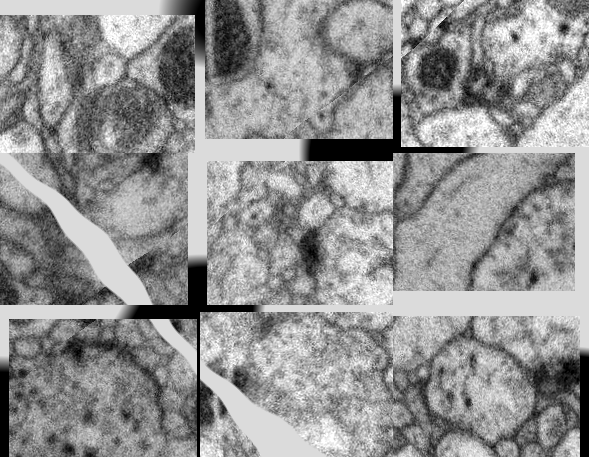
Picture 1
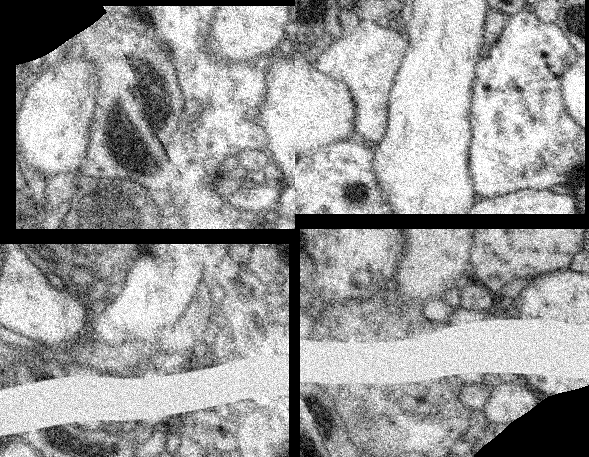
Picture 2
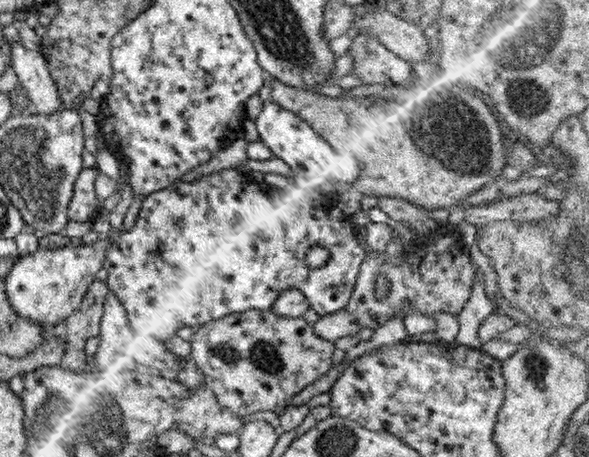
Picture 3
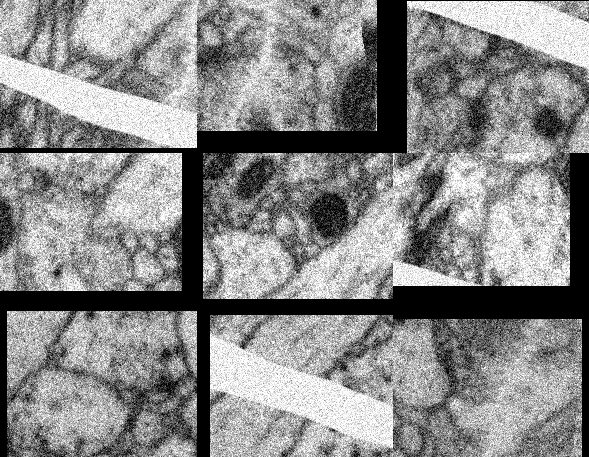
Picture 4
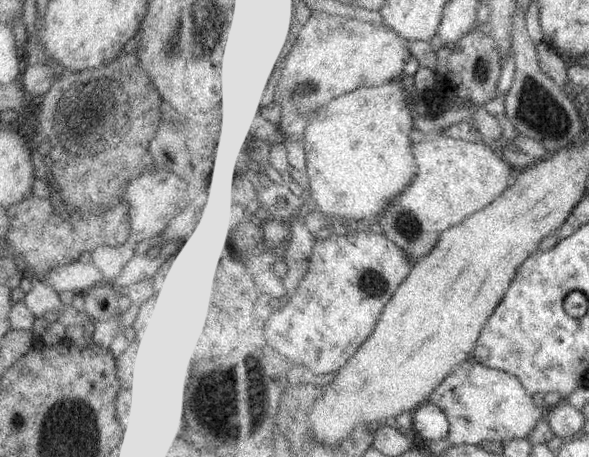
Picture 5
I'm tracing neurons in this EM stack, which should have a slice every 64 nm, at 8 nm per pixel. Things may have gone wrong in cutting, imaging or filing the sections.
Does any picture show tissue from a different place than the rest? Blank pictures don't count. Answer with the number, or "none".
3

